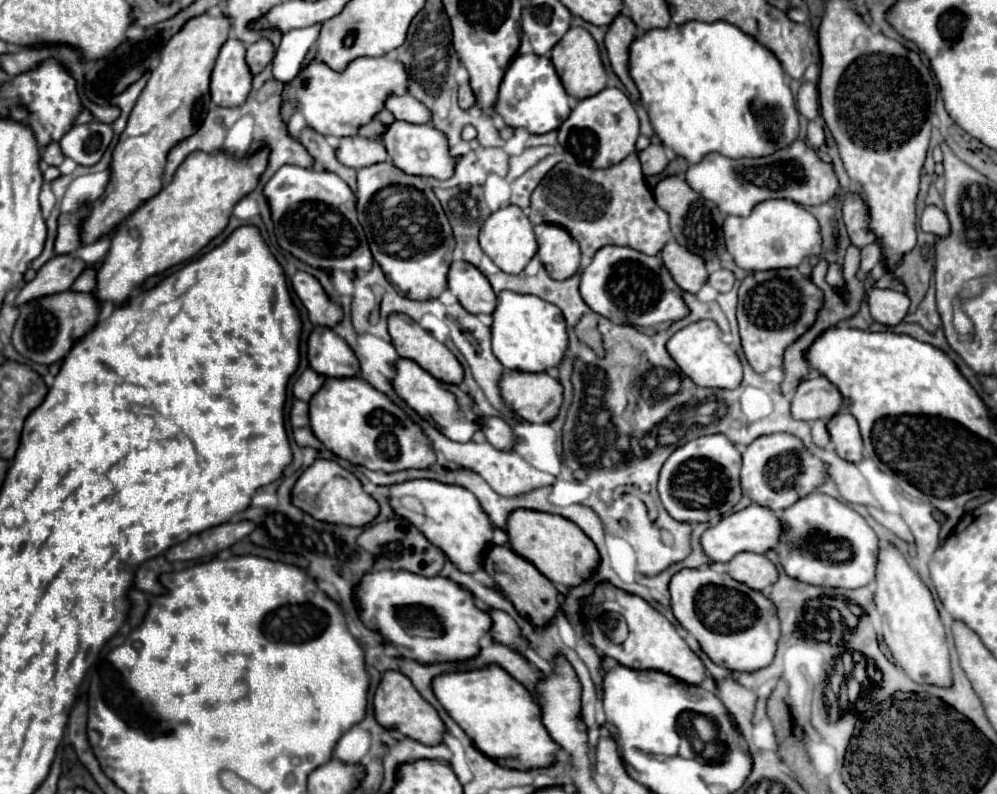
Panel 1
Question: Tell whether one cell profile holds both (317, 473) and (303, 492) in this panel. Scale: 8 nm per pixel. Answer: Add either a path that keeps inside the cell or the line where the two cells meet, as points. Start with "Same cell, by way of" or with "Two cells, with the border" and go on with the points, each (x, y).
Same cell, by way of (316, 489)

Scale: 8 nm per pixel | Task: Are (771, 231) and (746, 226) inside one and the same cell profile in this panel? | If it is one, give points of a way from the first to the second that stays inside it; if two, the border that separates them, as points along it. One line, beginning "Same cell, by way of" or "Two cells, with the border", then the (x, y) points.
Same cell, by way of (759, 232)

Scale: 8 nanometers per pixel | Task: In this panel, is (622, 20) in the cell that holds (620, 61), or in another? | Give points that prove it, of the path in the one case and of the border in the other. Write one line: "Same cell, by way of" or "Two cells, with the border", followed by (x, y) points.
Same cell, by way of (624, 37)

